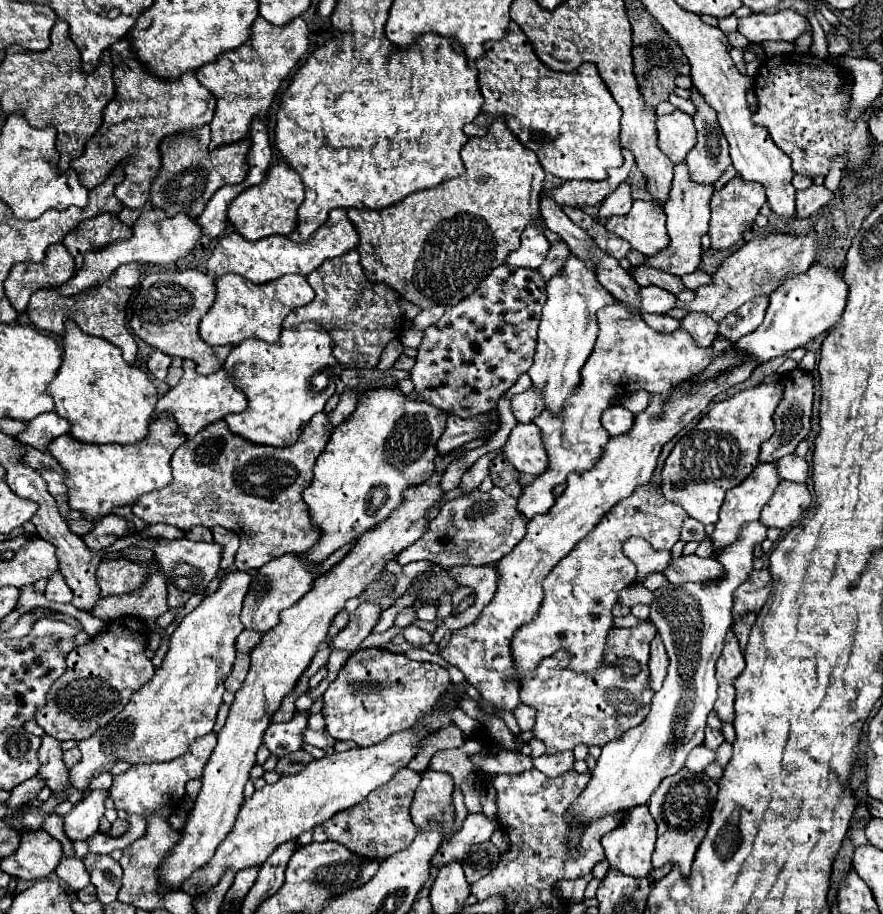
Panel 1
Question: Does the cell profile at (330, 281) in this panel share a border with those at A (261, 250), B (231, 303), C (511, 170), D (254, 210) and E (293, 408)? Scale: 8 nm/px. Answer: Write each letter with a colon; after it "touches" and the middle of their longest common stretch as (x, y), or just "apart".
A: touches (331, 258)
B: touches (301, 305)
C: touches (374, 281)
D: apart
E: touches (328, 332)

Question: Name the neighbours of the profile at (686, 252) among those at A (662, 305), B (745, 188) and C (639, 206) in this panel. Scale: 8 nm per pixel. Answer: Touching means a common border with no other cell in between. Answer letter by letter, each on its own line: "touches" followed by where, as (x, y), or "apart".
A: apart
B: touches (710, 211)
C: touches (666, 232)

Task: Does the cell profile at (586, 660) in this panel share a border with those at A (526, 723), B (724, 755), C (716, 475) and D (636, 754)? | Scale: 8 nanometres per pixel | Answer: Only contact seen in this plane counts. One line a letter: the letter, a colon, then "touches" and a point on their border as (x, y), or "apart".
A: apart
B: apart
C: touches (672, 501)
D: apart

